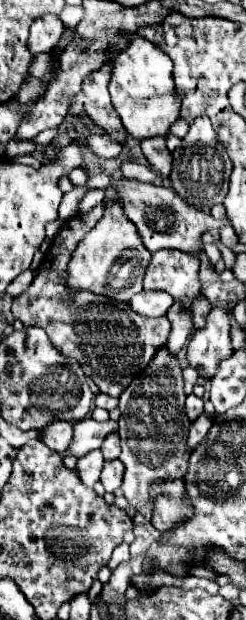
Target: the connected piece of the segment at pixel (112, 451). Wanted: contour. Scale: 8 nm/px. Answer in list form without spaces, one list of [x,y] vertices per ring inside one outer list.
[[[110,433],[106,439],[104,439],[104,445],[102,445],[102,453],[106,459],[118,459],[121,453],[120,439],[118,439],[118,433]]]

